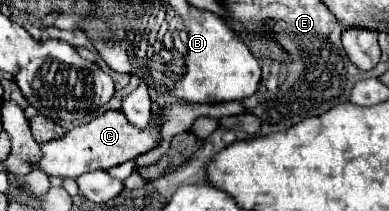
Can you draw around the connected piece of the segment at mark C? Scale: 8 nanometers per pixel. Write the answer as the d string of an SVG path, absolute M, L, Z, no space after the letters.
M153 102L151 106L151 124L147 128L133 126L121 110L107 110L105 114L93 118L89 124L77 126L71 132L67 132L59 140L51 140L41 144L43 158L35 164L35 168L43 170L49 176L61 176L61 178L77 178L85 172L93 170L107 170L117 164L123 164L127 160L133 160L161 144L161 122L163 122L163 108Z

